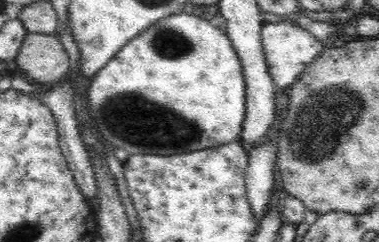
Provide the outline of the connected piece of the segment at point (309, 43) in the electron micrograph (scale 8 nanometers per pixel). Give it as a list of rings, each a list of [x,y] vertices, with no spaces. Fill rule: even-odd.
[[[264,22],[261,39],[269,75],[273,78],[276,89],[285,89],[297,81],[300,73],[317,57],[327,41],[316,40],[308,31],[293,22]]]

